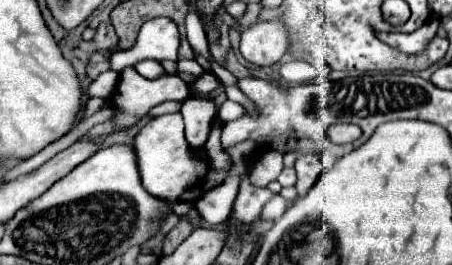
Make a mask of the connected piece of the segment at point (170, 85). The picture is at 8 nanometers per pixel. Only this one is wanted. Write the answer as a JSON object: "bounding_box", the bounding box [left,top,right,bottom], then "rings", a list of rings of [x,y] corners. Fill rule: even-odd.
{"bounding_box":[111,68,189,130],"rings":[[[127,68],[121,72],[119,76],[119,84],[113,90],[111,96],[111,106],[115,108],[115,118],[111,120],[117,130],[127,130],[133,124],[137,124],[143,116],[149,114],[149,110],[161,102],[167,101],[184,101],[189,96],[188,84],[184,82],[177,74],[165,74],[161,78],[155,80],[147,80],[143,78],[135,68]]]}

